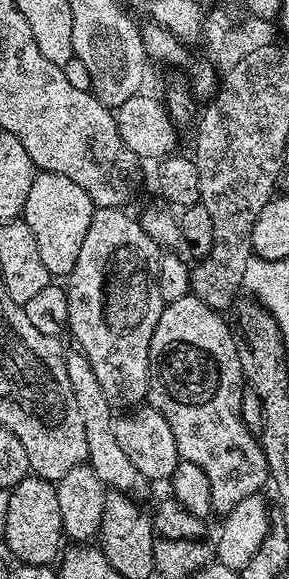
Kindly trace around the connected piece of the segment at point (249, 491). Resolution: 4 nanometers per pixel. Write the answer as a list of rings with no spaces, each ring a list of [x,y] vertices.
[[[191,294],[178,298],[178,302],[164,305],[158,326],[154,326],[154,338],[150,338],[146,397],[147,403],[157,408],[166,422],[170,422],[170,431],[174,434],[181,460],[202,466],[206,478],[210,478],[212,511],[216,514],[226,514],[238,506],[242,498],[257,495],[260,487],[269,483],[266,454],[260,449],[257,433],[246,426],[240,413],[244,405],[246,381],[242,362],[238,358],[233,325],[228,325],[222,317],[219,311],[206,306],[206,302]]]

